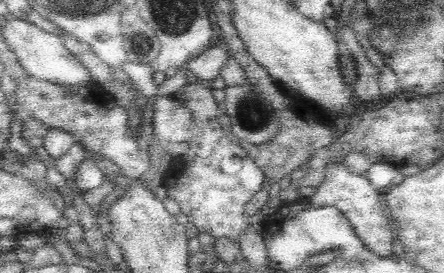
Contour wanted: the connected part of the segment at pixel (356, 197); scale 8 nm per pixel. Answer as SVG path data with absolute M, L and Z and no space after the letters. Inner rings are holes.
M343 161L329 162L325 168L321 186L309 198L315 208L319 206L334 206L351 222L355 234L360 241L379 256L391 256L393 252L393 230L389 228L389 216L385 216L384 198L374 184L365 176L353 174ZM383 206L383 208L381 208Z

